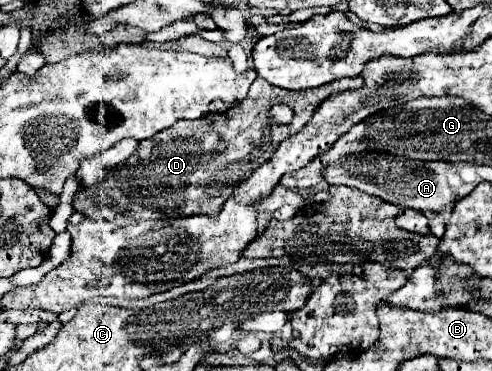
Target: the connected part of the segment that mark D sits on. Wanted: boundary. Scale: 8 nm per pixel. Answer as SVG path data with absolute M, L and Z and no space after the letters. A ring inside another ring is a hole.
M257 77L251 83L247 97L229 107L227 113L211 113L211 121L209 115L201 119L183 119L171 129L159 131L151 139L143 139L139 149L127 161L115 165L99 185L83 185L73 197L73 207L85 217L107 219L115 225L127 225L137 219L177 219L197 213L215 217L233 193L233 187L269 161L281 141L303 129L321 101L361 87L363 79L355 77L339 79L319 89L290 91ZM277 103L285 103L293 109L295 115L289 125L279 125L269 117L269 109Z

